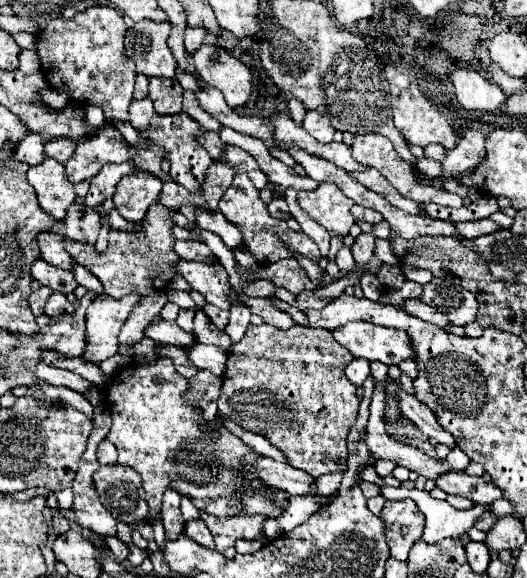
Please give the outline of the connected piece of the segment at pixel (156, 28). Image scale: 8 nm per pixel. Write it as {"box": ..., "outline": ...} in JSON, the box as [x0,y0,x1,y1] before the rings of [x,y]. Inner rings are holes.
{"box":[125,22,177,78],"outline":[[[137,22],[125,34],[127,56],[135,62],[137,72],[149,78],[175,78],[177,60],[173,58],[167,38],[171,32],[169,22]]]}

